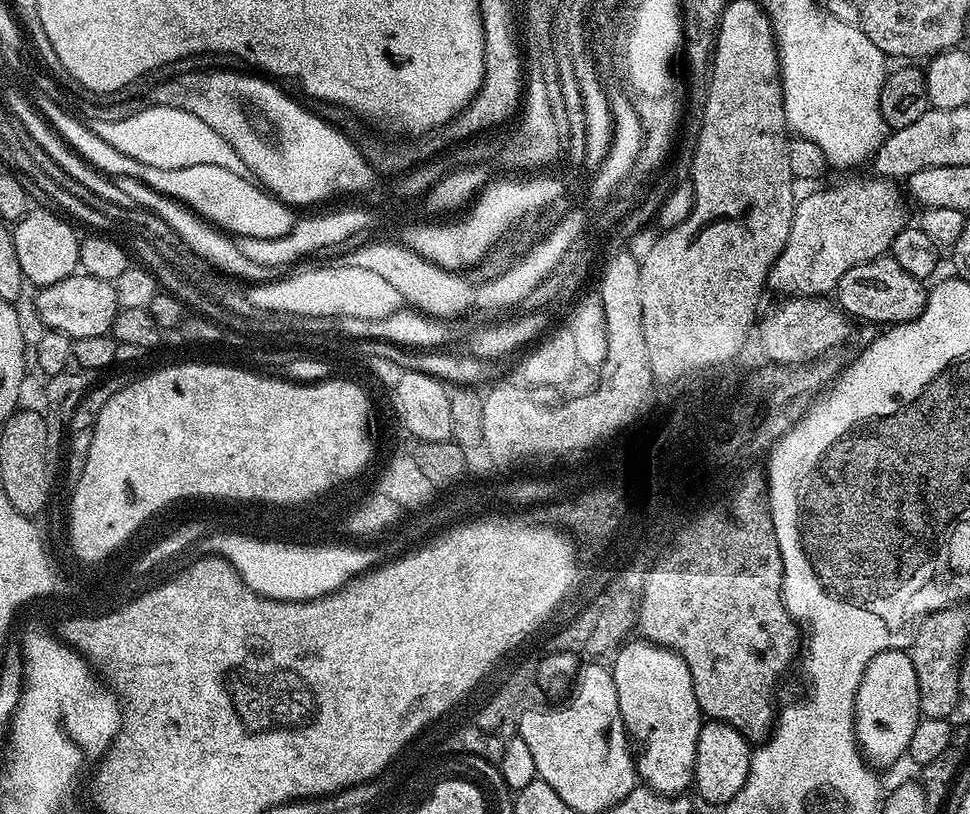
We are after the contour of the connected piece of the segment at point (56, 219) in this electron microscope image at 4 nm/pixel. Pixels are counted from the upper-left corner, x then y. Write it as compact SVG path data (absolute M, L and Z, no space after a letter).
M44 206L33 207L22 219L15 221L12 228L18 266L22 266L25 281L29 285L36 284L37 289L50 286L54 282L62 282L62 278L73 275L80 268L81 242L81 237L76 236L75 230L64 221L67 219L63 215L55 211L47 212L40 207Z

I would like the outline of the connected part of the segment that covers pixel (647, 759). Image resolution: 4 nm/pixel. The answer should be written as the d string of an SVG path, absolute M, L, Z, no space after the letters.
M643 638L629 639L611 660L624 730L635 743L636 740L640 743L640 752L638 748L635 757L637 777L663 796L687 793L694 784L702 713L698 698L694 698L694 682L686 662L677 652Z

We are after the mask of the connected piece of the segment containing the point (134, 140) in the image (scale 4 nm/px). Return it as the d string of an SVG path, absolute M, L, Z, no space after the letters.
M159 106L142 108L133 113L133 116L124 116L121 120L99 120L98 115L92 114L88 129L98 134L102 142L110 142L114 150L122 150L126 158L146 162L146 166L158 166L162 170L178 170L199 164L229 163L227 151L216 153L219 148L225 147L224 140L194 114Z

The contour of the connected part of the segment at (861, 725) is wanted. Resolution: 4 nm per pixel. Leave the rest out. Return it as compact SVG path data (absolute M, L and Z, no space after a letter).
M907 651L883 652L874 657L866 666L866 670L862 674L862 682L858 686L858 694L856 695L856 740L860 743L860 750L864 754L865 760L877 769L884 768L887 764L895 762L899 756L903 757L907 753L910 746L910 738L914 738L914 730L920 724L922 717L920 714L920 695L918 694L918 678L914 674L914 662L911 655Z

